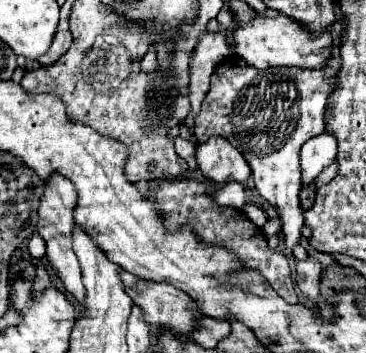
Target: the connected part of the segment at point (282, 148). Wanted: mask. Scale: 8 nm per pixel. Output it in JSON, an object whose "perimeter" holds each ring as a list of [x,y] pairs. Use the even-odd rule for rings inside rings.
{"perimeter":[[[333,47],[332,55],[326,68],[268,68],[266,72],[256,70],[254,66],[248,66],[240,56],[232,54],[226,58],[212,74],[210,78],[210,90],[202,102],[202,110],[196,116],[194,136],[198,142],[206,142],[210,136],[224,136],[228,142],[238,148],[244,158],[248,160],[252,168],[254,186],[260,192],[262,198],[266,198],[276,210],[282,220],[282,240],[286,250],[294,250],[294,246],[300,244],[302,228],[304,228],[304,216],[302,206],[298,200],[298,192],[302,186],[300,180],[300,162],[298,154],[306,140],[318,136],[324,132],[324,110],[328,104],[328,96],[338,86],[338,72],[340,72],[341,57],[339,47]]]}

